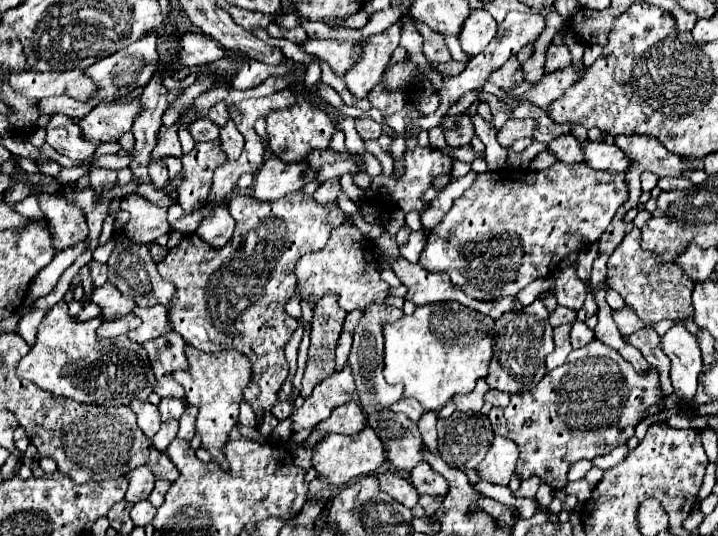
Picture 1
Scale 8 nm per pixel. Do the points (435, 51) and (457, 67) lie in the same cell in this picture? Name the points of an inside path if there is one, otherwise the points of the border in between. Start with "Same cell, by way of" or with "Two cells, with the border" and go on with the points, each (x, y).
Two cells, with the border (434, 66), (439, 63), (443, 64), (449, 62), (452, 59)

